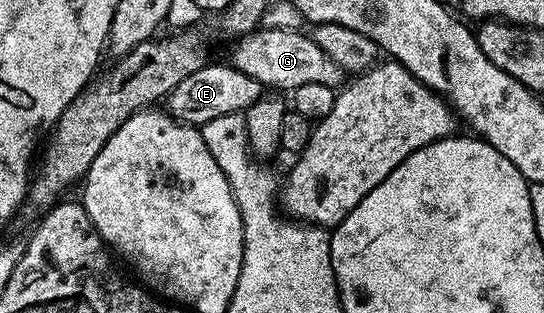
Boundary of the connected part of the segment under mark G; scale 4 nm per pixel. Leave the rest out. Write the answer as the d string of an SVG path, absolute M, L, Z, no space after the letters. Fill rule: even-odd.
M260 27L258 30L250 32L248 36L238 37L234 43L234 67L249 74L268 89L303 88L306 84L320 84L323 88L335 90L344 83L345 74L337 66L337 62L333 62L333 58L329 58L329 54L325 54L325 50L321 50L311 40L310 35L304 34L302 31L289 32Z

